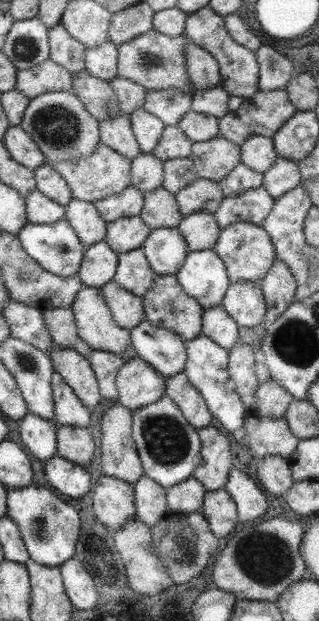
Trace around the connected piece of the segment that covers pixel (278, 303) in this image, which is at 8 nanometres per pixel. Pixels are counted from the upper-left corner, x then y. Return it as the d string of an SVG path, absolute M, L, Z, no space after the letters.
M275 259L268 273L259 281L261 292L267 303L267 313L264 315L265 323L270 323L281 315L286 307L294 302L295 280L289 268L281 261Z

